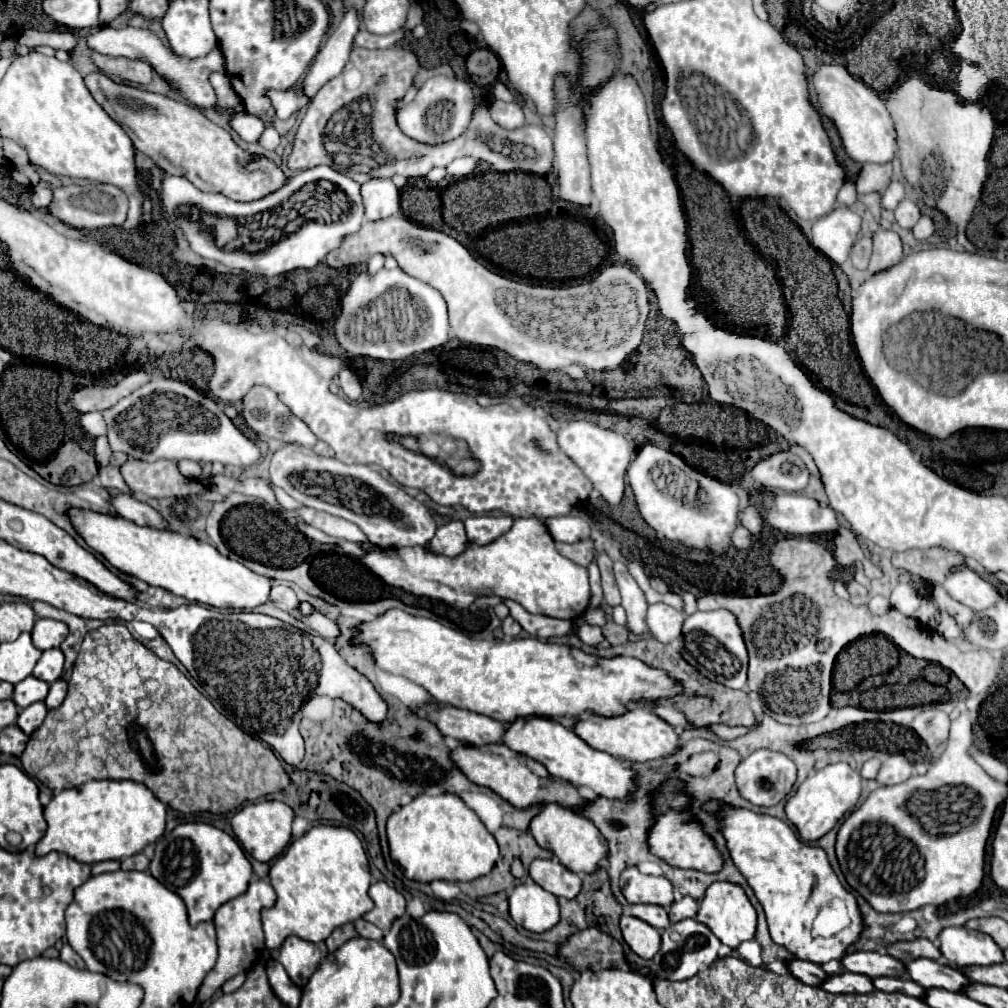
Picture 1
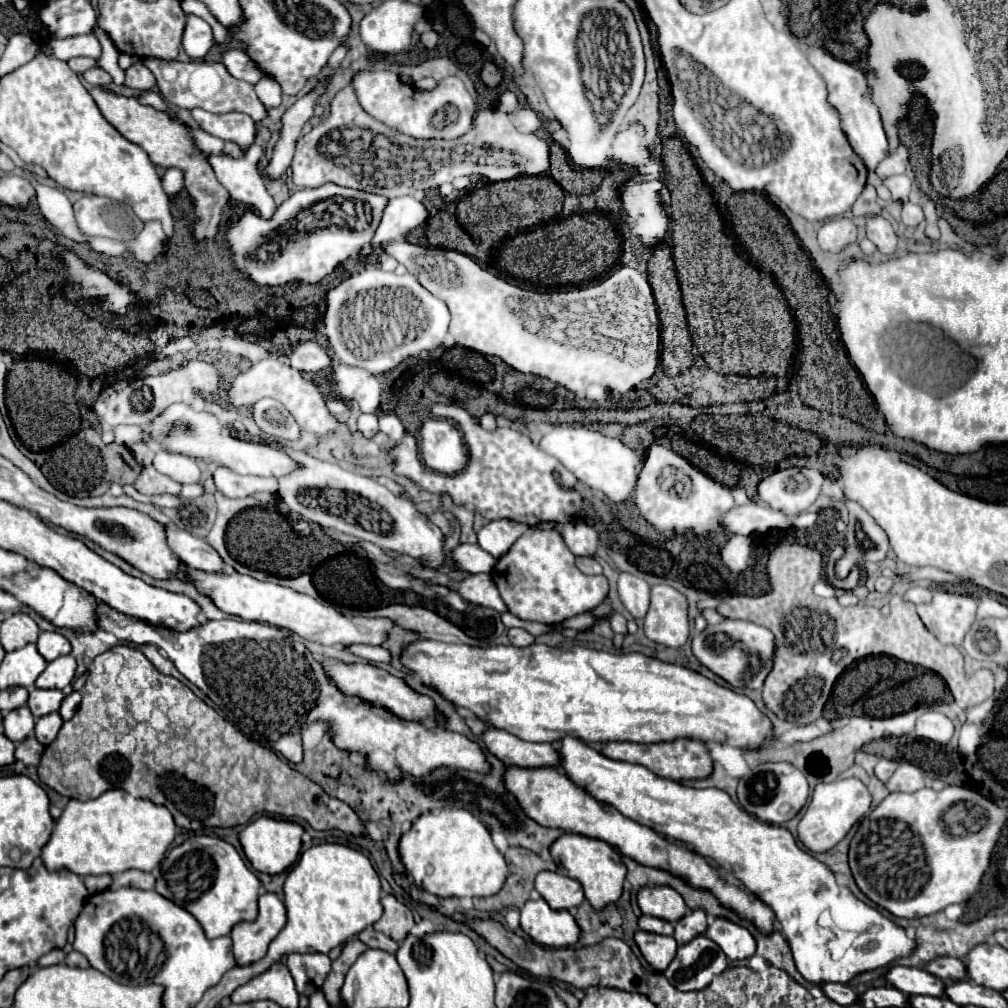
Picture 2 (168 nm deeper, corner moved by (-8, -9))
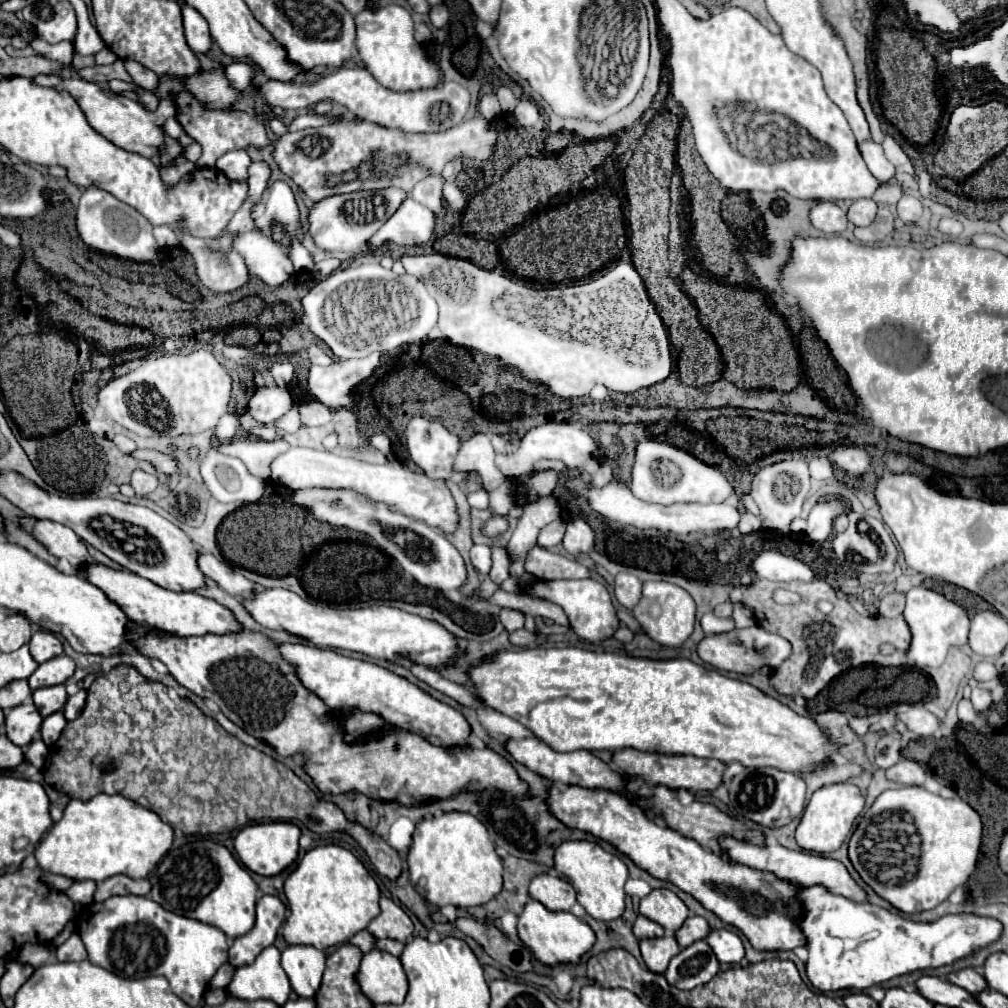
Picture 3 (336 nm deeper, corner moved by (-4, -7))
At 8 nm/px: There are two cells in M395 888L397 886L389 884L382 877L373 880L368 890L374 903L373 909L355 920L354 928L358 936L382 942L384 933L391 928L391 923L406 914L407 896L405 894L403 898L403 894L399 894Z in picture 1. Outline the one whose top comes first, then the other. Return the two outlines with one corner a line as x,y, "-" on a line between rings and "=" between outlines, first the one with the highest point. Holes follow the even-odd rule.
380,877
373,880
368,890
369,897
373,901
373,909
363,916
363,919
371,924
375,924
383,933
389,932
391,923
406,914
407,896
399,894
395,890
397,886
389,884
388,881
=
363,917
355,920
354,928
357,930
358,936
361,936
362,938
377,940
377,942
383,941
383,931
379,929
378,926
375,926
375,924
367,922
367,920
363,919

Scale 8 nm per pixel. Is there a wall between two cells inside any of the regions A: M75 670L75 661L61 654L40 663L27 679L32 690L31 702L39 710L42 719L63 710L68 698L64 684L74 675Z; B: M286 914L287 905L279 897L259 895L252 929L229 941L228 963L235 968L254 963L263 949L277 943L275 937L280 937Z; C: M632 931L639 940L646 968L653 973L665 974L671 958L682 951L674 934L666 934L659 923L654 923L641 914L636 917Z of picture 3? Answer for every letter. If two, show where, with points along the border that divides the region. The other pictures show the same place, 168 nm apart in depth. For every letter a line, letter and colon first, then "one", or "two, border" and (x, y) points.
A: two, border (63, 684), (42, 686), (32, 690)
B: one
C: two, border (665, 934), (660, 937), (648, 937), (639, 940)

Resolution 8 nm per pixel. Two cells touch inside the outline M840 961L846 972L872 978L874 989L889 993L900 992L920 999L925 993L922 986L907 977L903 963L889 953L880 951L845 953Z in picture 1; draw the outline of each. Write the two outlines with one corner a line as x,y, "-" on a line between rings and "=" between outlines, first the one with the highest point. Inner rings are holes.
858,951
853,953
845,953
840,958
843,968
846,972
854,974
862,974
869,978
877,978
878,976
904,977
907,976
906,968
903,963
893,958
889,953
880,953
880,951
=
878,976
872,979
874,989
881,990
883,992
900,992
901,994
907,994
907,996
914,996
915,998
922,999
922,995
925,993
925,989
919,984
914,983
909,977
890,977
890,976

